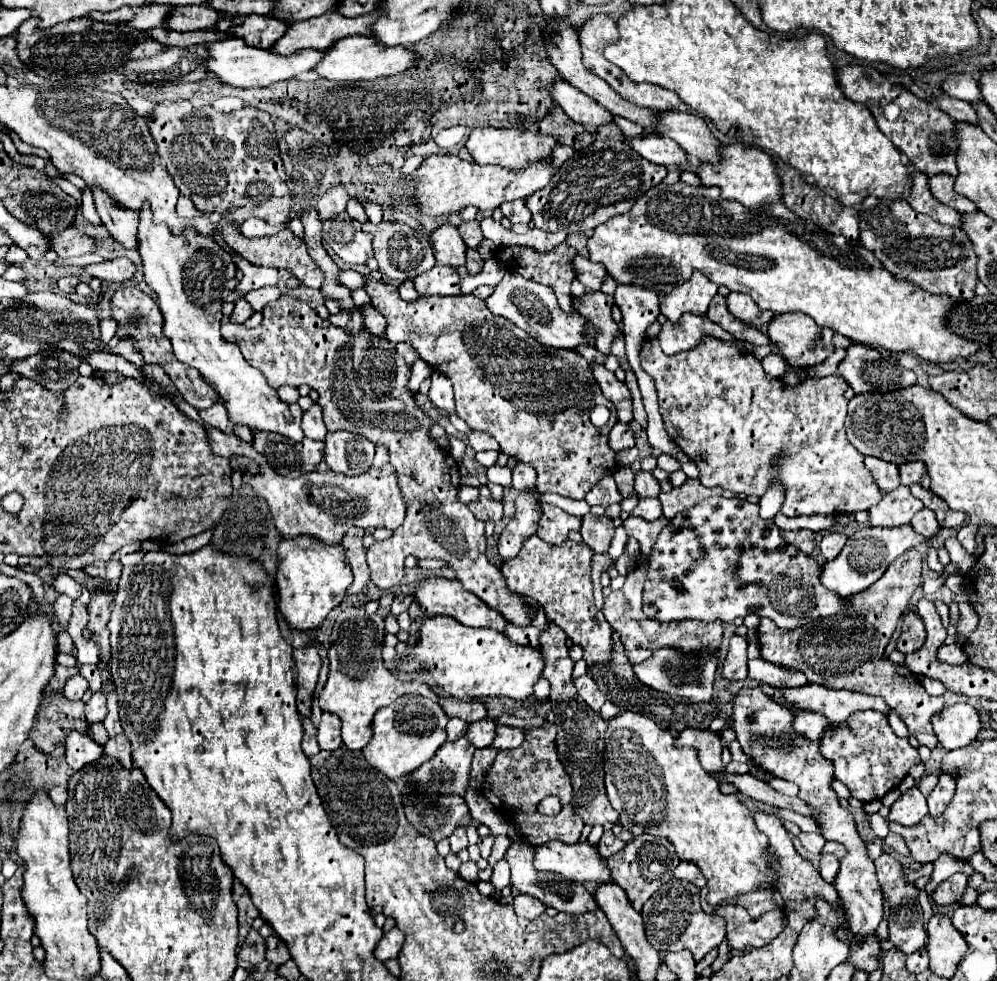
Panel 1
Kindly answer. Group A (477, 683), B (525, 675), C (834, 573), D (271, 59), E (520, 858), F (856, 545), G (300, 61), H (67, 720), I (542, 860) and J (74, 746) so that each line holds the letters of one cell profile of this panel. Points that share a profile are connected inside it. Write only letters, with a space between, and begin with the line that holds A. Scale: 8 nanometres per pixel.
A B
C F
D G
E
H
I
J

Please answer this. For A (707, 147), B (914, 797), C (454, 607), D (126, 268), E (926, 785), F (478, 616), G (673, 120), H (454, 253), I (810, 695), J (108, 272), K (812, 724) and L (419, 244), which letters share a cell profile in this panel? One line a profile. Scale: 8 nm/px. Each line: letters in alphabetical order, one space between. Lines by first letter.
A G
B
C F
D J
E
H
I
K
L

